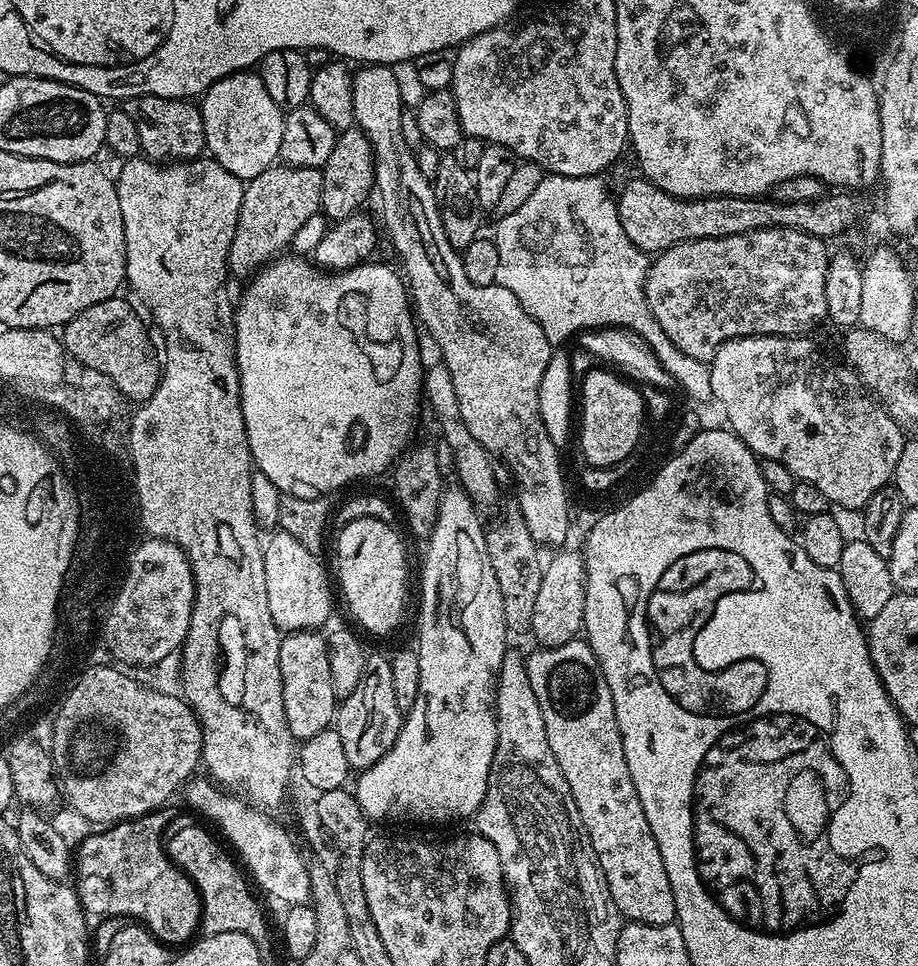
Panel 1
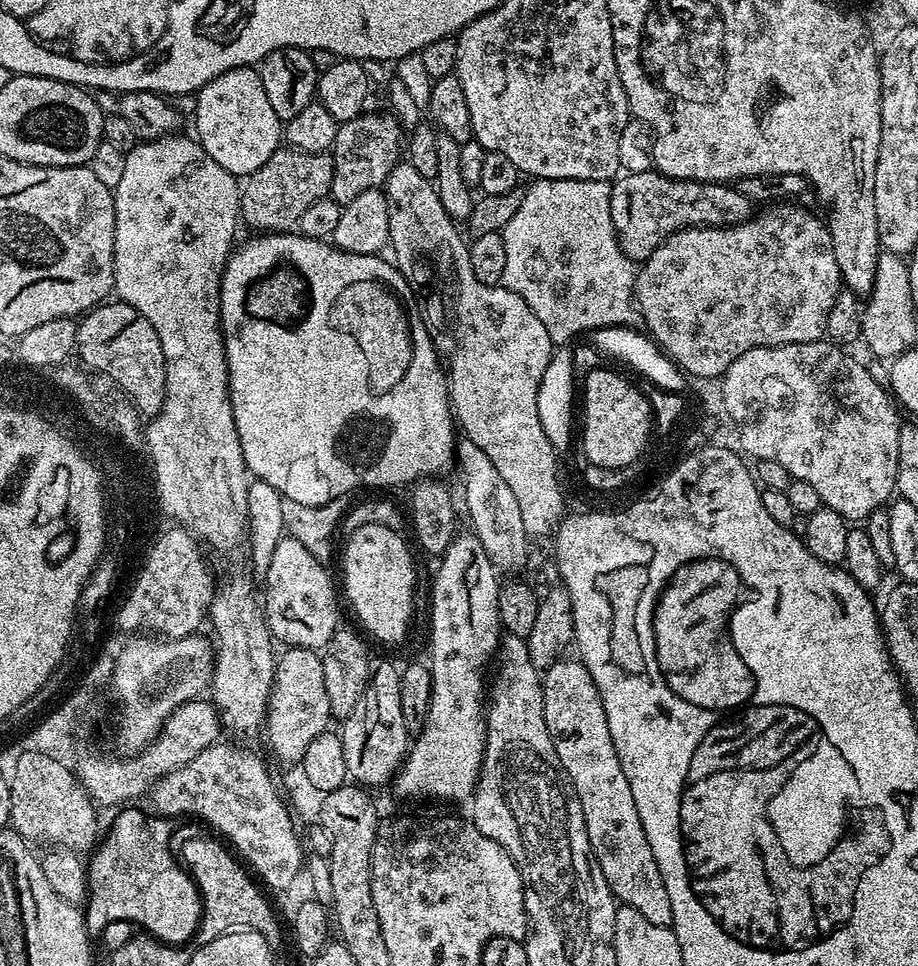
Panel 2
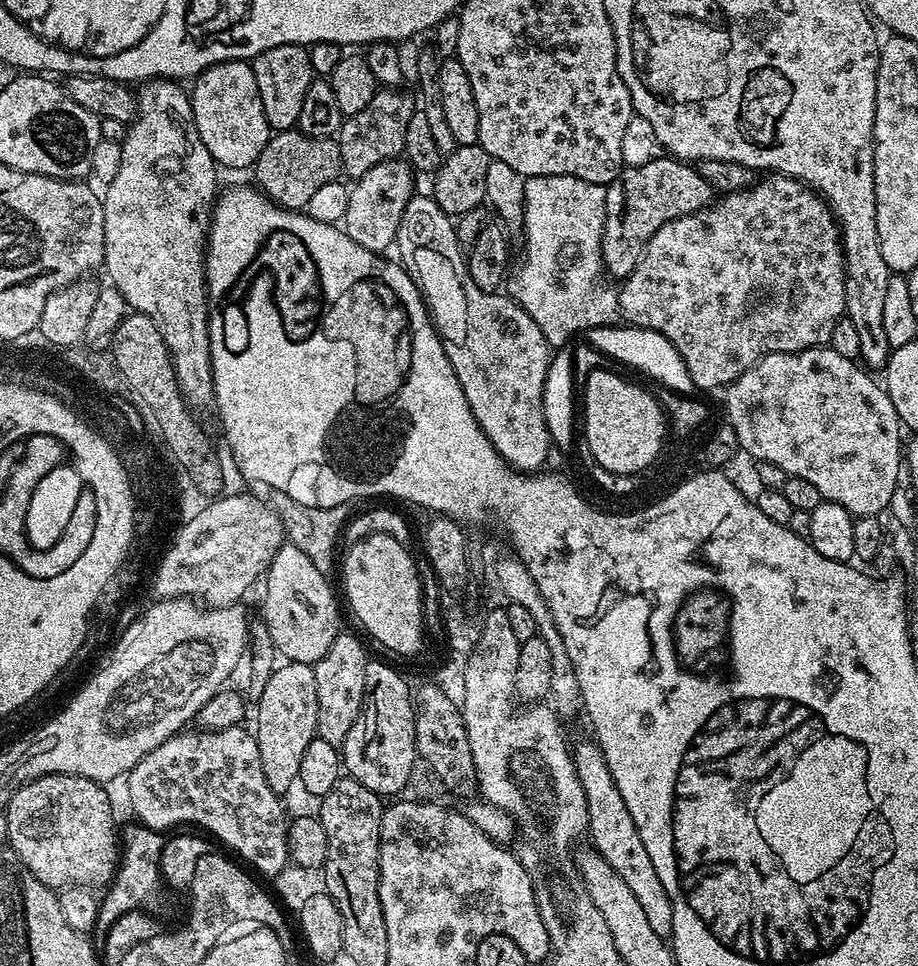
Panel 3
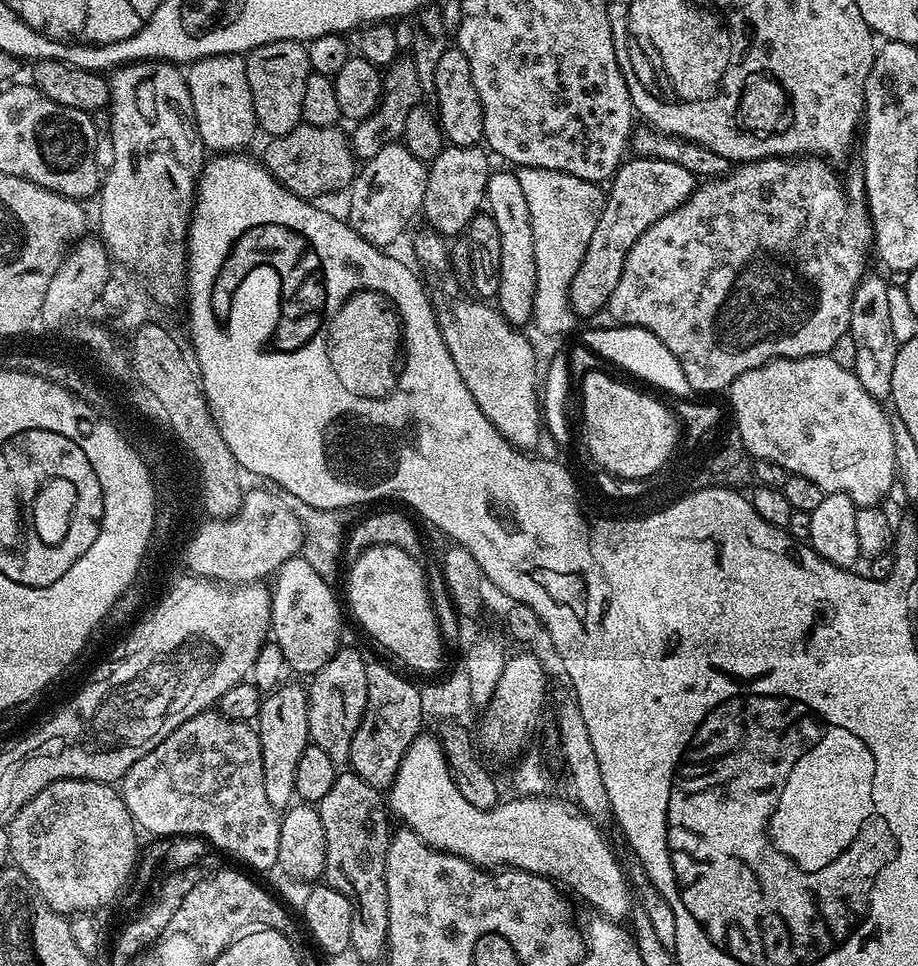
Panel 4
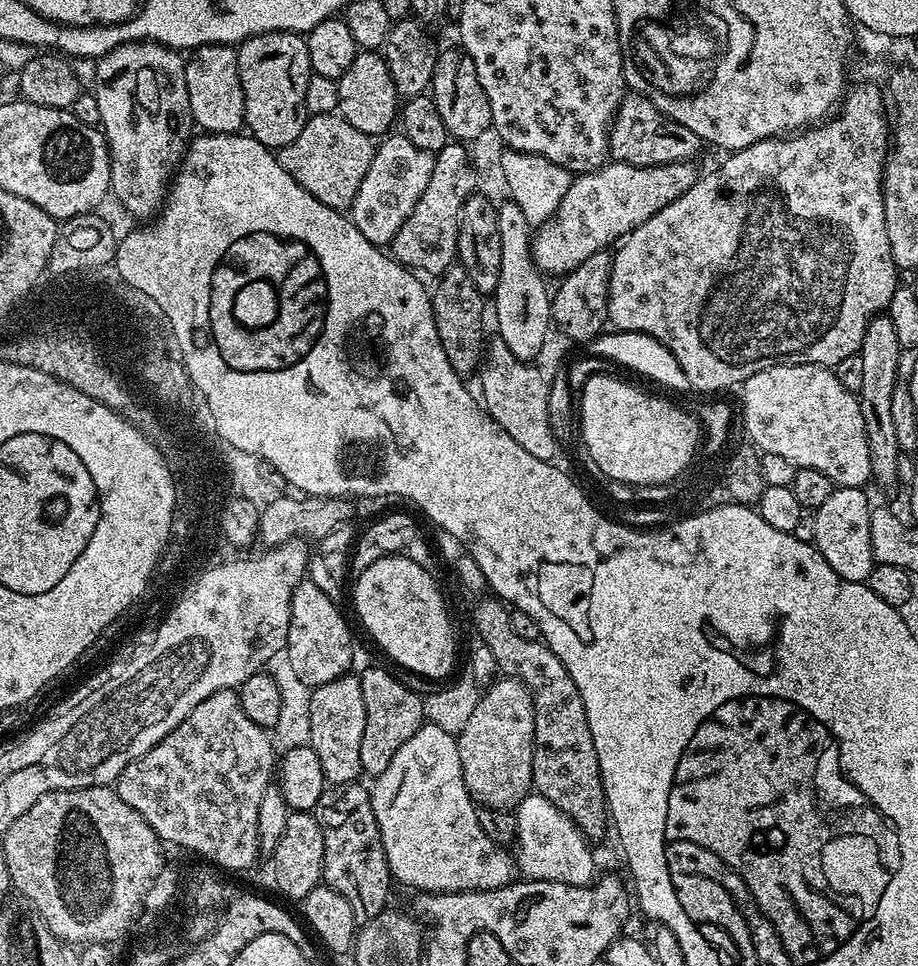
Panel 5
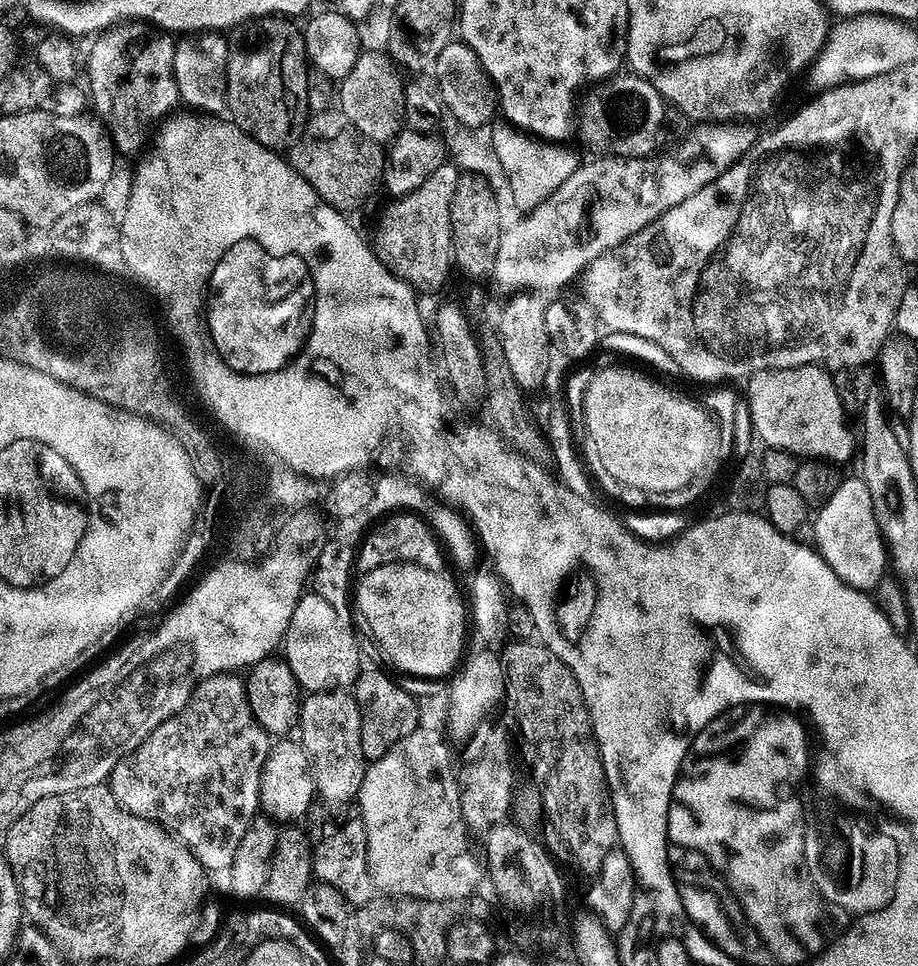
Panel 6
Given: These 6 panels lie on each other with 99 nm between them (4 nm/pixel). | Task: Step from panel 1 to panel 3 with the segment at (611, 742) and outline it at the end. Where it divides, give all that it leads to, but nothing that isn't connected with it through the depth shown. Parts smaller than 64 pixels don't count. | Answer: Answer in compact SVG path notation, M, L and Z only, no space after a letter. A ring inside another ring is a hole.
M589 742L571 749L572 761L578 774L578 782L582 782L582 790L586 794L588 807L587 835L592 835L591 847L610 862L610 866L626 886L630 886L634 898L646 913L654 934L665 938L671 937L674 926L674 906L670 902L670 894L666 894L666 886L658 878L658 870L654 870L654 862L650 862L650 854L646 854L646 845L642 843L642 834L638 834L638 826L634 826L634 818L630 818L630 810L626 810L626 802L622 802L622 794L618 794L618 786L610 774L610 766L606 766L606 758L599 744Z

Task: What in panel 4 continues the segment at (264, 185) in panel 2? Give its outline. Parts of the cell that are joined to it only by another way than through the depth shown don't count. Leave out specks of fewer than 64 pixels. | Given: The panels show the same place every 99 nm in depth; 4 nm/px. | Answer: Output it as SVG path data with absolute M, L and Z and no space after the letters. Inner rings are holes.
M301 122L290 134L271 137L264 148L262 163L269 174L286 190L303 200L315 201L316 196L347 189L358 171L358 161L352 155L352 145L343 127L310 126Z

